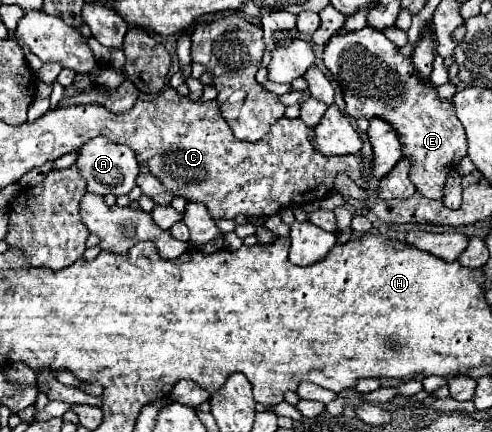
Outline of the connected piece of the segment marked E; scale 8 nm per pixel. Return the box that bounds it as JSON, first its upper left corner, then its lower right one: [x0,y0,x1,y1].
[323,26,467,200]

